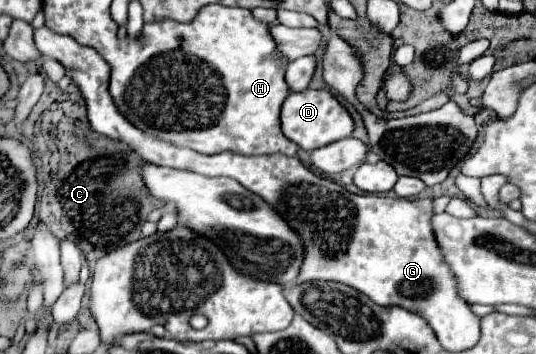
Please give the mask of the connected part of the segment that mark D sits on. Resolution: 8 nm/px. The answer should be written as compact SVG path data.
M303 90L303 92L291 92L283 106L281 106L281 130L283 134L295 142L303 150L315 150L325 144L331 144L333 140L341 140L351 136L353 132L353 118L349 112L337 102L337 98L331 96L329 90Z

